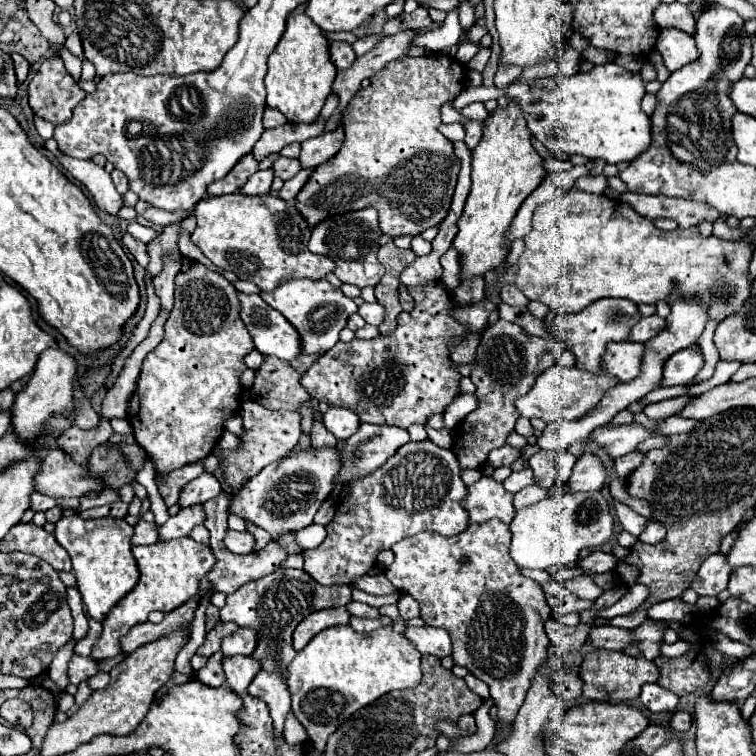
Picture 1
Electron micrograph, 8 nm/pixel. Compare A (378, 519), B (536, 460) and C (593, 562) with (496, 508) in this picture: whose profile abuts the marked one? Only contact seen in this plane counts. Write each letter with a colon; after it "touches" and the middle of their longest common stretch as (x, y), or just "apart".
A: touches (464, 506)
B: apart
C: apart

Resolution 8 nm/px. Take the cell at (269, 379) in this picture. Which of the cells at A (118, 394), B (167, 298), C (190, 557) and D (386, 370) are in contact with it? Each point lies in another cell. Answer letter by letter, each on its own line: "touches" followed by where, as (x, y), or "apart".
A: apart
B: apart
C: apart
D: touches (304, 387)

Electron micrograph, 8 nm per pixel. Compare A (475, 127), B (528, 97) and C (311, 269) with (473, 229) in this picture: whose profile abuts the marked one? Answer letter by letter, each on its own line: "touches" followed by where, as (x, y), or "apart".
A: touches (481, 135)
B: touches (523, 116)
C: apart

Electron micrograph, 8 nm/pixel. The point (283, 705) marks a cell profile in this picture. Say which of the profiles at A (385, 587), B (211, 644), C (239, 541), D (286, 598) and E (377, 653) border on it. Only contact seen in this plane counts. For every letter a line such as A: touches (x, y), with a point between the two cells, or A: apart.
A: apart
B: apart
C: apart
D: touches (274, 673)
E: touches (290, 696)

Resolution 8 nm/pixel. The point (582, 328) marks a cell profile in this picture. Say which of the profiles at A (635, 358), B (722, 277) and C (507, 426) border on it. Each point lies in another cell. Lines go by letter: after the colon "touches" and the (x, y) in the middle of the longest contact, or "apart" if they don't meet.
A: touches (605, 351)
B: touches (596, 300)
C: touches (557, 340)

